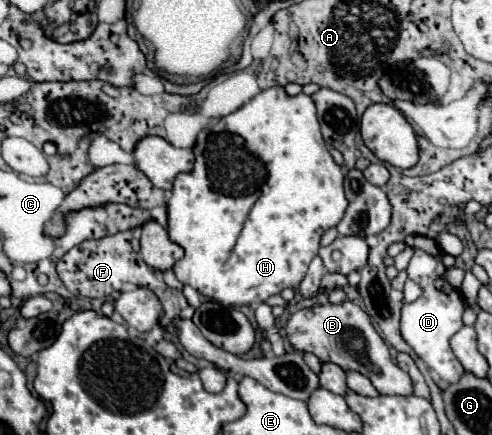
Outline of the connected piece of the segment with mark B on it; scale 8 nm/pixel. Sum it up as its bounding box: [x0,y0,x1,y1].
[286,302,412,394]

